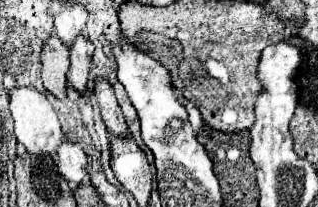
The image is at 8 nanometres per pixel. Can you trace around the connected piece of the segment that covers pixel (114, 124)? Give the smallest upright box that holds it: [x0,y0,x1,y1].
[95,79,127,137]

